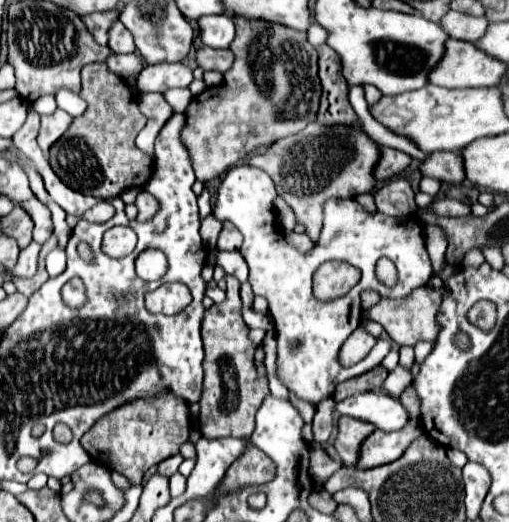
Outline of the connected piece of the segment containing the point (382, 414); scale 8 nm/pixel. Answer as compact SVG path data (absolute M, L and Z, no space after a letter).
M363 392L347 400L335 402L335 410L341 416L351 416L351 418L369 422L375 428L385 432L401 430L409 420L407 410L401 406L399 400L377 392Z

